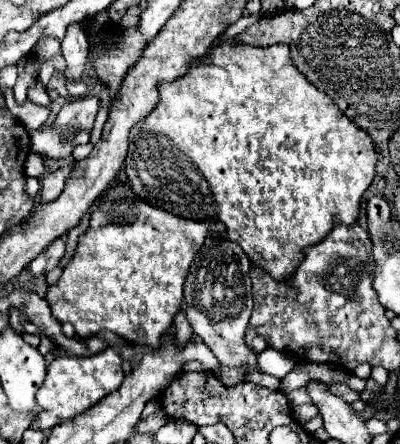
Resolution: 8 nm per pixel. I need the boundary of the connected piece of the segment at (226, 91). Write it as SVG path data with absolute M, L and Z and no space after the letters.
M233 40L217 42L209 54L195 66L191 66L191 72L179 80L159 84L159 104L151 114L147 114L139 126L131 130L129 136L129 154L125 160L125 172L131 182L133 194L147 204L161 208L165 212L171 212L175 216L195 220L195 222L223 222L227 228L227 238L237 242L243 252L249 256L251 264L259 266L261 270L269 272L277 282L285 282L291 278L291 272L297 270L297 266L303 262L303 248L309 248L313 244L319 244L337 224L353 226L359 220L361 210L361 198L363 192L369 188L369 184L375 178L375 164L377 164L377 150L373 140L357 128L335 104L331 98L323 92L319 92L311 82L305 80L305 76L299 74L299 70L293 66L291 54L287 46L271 46L271 48L251 48L243 44L233 44Z

